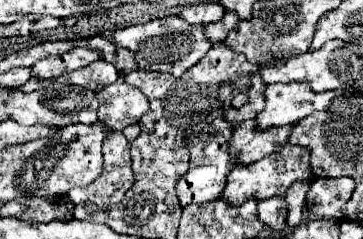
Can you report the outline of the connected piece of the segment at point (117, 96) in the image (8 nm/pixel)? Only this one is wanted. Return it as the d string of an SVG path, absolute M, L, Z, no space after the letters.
M124 77L100 89L96 95L100 101L98 119L114 131L122 131L124 127L138 123L142 113L148 109L148 99L140 89L128 85Z

